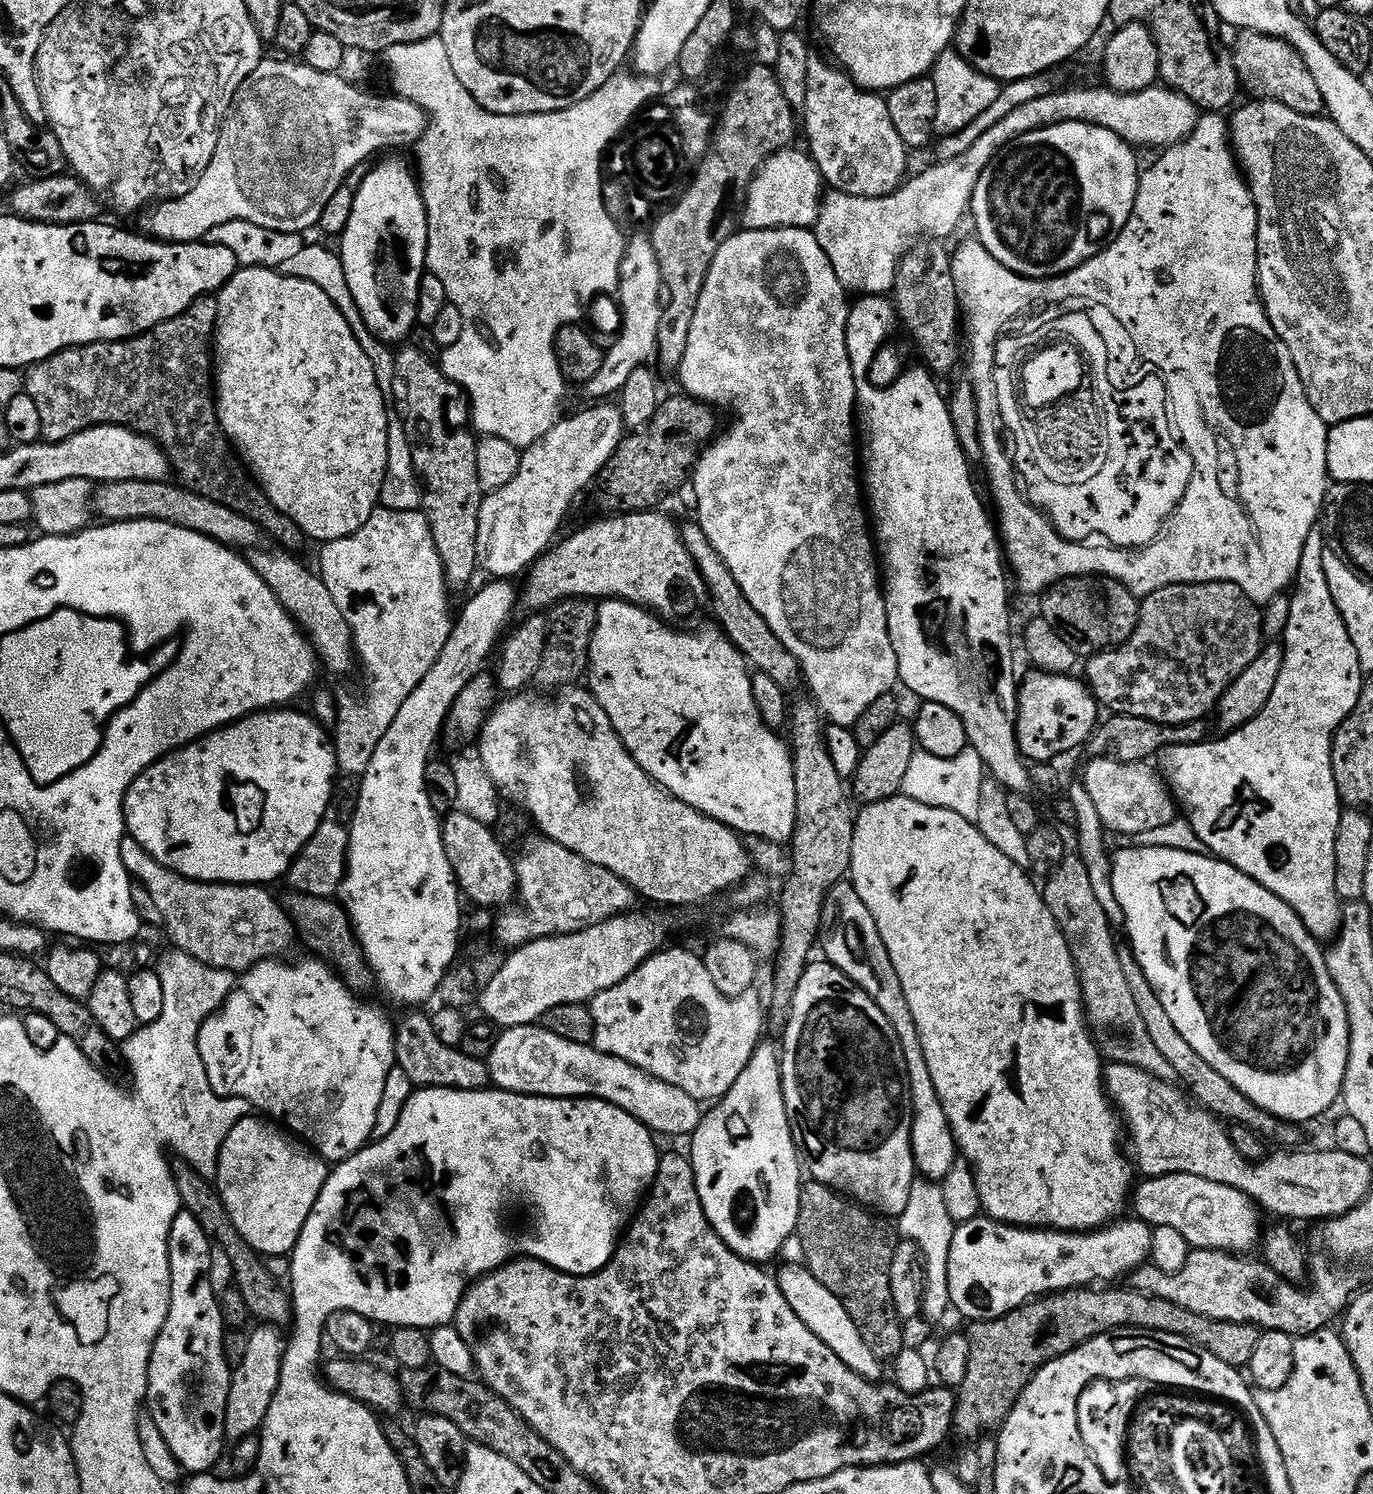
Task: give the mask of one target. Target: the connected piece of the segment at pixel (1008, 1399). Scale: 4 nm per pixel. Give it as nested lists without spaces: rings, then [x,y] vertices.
[[[1092,1286],[1074,1288],[1066,1292],[1058,1292],[1041,1296],[1012,1312],[999,1316],[996,1320],[978,1320],[967,1325],[966,1335],[970,1342],[970,1366],[966,1366],[966,1378],[960,1384],[956,1397],[956,1413],[952,1423],[955,1435],[961,1436],[964,1442],[976,1442],[991,1430],[999,1429],[1005,1418],[1012,1412],[1012,1407],[1038,1374],[1042,1366],[1050,1361],[1070,1354],[1078,1346],[1090,1342],[1095,1336],[1107,1332],[1115,1332],[1118,1328],[1145,1328],[1166,1334],[1178,1334],[1182,1338],[1192,1340],[1198,1346],[1210,1350],[1214,1358],[1222,1358],[1232,1368],[1247,1369],[1250,1358],[1254,1358],[1254,1349],[1258,1346],[1261,1329],[1253,1324],[1238,1322],[1218,1322],[1210,1318],[1202,1318],[1190,1310],[1182,1310],[1182,1306],[1174,1306],[1174,1302],[1166,1302],[1166,1298],[1154,1298],[1136,1292],[1130,1286],[1104,1286],[1101,1292]]]

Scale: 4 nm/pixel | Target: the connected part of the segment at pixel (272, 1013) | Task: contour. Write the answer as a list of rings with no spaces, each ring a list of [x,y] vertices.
[[[273,958],[256,964],[239,977],[236,988],[228,995],[228,1001],[220,1011],[204,1021],[198,1034],[198,1050],[202,1054],[202,1066],[206,1066],[206,1078],[210,1086],[220,1096],[233,1096],[244,1100],[257,1113],[279,1122],[289,1133],[307,1142],[329,1162],[348,1160],[367,1148],[374,1134],[374,1122],[378,1122],[378,1105],[382,1103],[382,1089],[386,1086],[386,1074],[396,1064],[396,1028],[388,1021],[388,1016],[372,1004],[363,1004],[361,997],[348,989],[333,969],[319,958],[300,960],[297,964],[287,964],[284,958]]]

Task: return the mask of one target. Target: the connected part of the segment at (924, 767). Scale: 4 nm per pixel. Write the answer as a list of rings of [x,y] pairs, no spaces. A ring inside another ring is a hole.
[[[970,746],[954,758],[938,758],[934,754],[918,750],[914,758],[910,758],[906,779],[902,781],[902,793],[914,802],[954,810],[954,814],[962,814],[962,818],[975,822],[981,805],[981,789],[985,777],[986,769],[982,758],[978,758],[978,754]],[[956,796],[970,796],[970,800],[956,800]]]

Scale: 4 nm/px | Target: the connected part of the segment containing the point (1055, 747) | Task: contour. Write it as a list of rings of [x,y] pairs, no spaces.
[[[1039,670],[1029,671],[1029,676],[1019,681],[1018,684],[1018,707],[1016,710],[1016,737],[1018,738],[1018,746],[1020,747],[1020,753],[1024,755],[1025,761],[1055,761],[1055,756],[1060,756],[1063,752],[1072,752],[1075,748],[1083,749],[1087,745],[1088,740],[1092,736],[1092,733],[1096,731],[1098,727],[1098,721],[1101,719],[1100,712],[1102,713],[1101,705],[1098,703],[1095,696],[1092,695],[1092,689],[1088,687],[1087,683],[1083,679],[1075,680],[1075,675],[1069,674],[1066,676],[1055,676],[1049,672],[1041,672]]]

